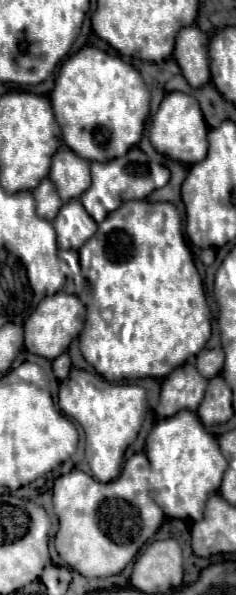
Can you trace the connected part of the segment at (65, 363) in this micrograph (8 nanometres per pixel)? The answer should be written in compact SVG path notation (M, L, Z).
M61 354L59 358L53 360L53 374L59 380L65 380L69 376L69 370L71 370L71 358L69 358L69 354Z

